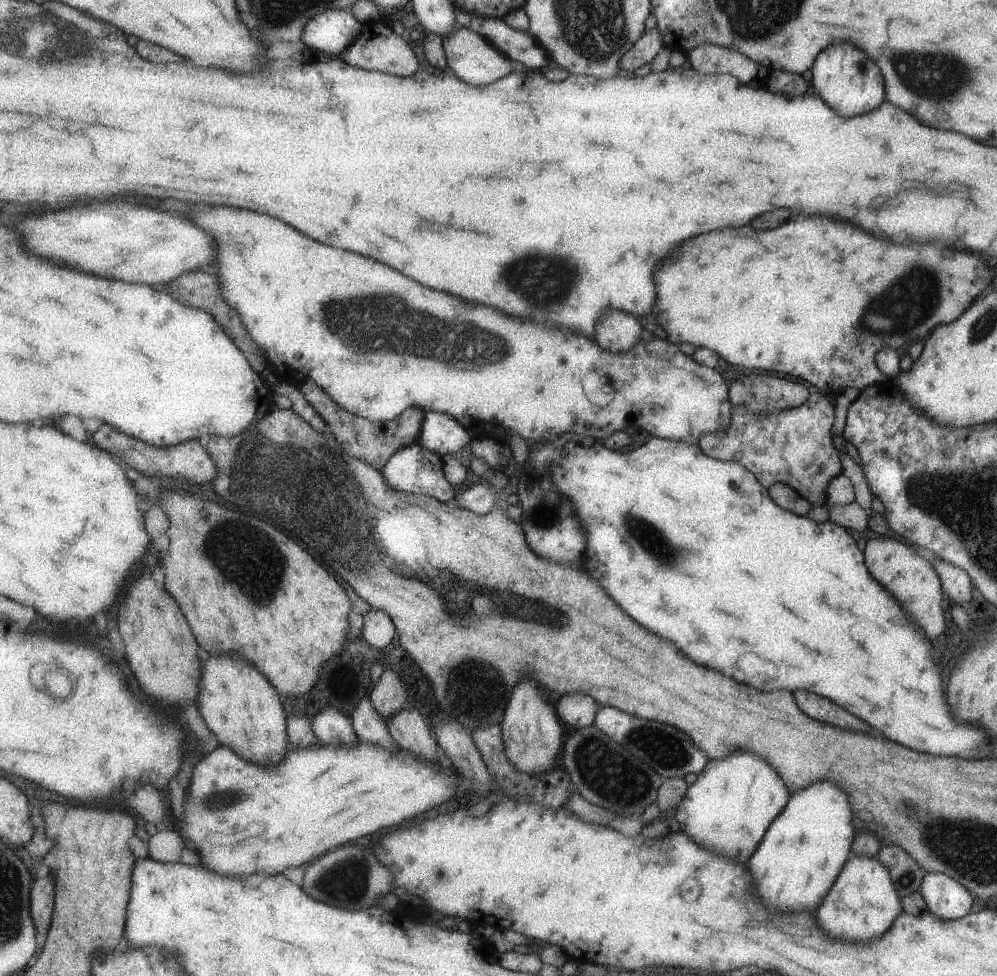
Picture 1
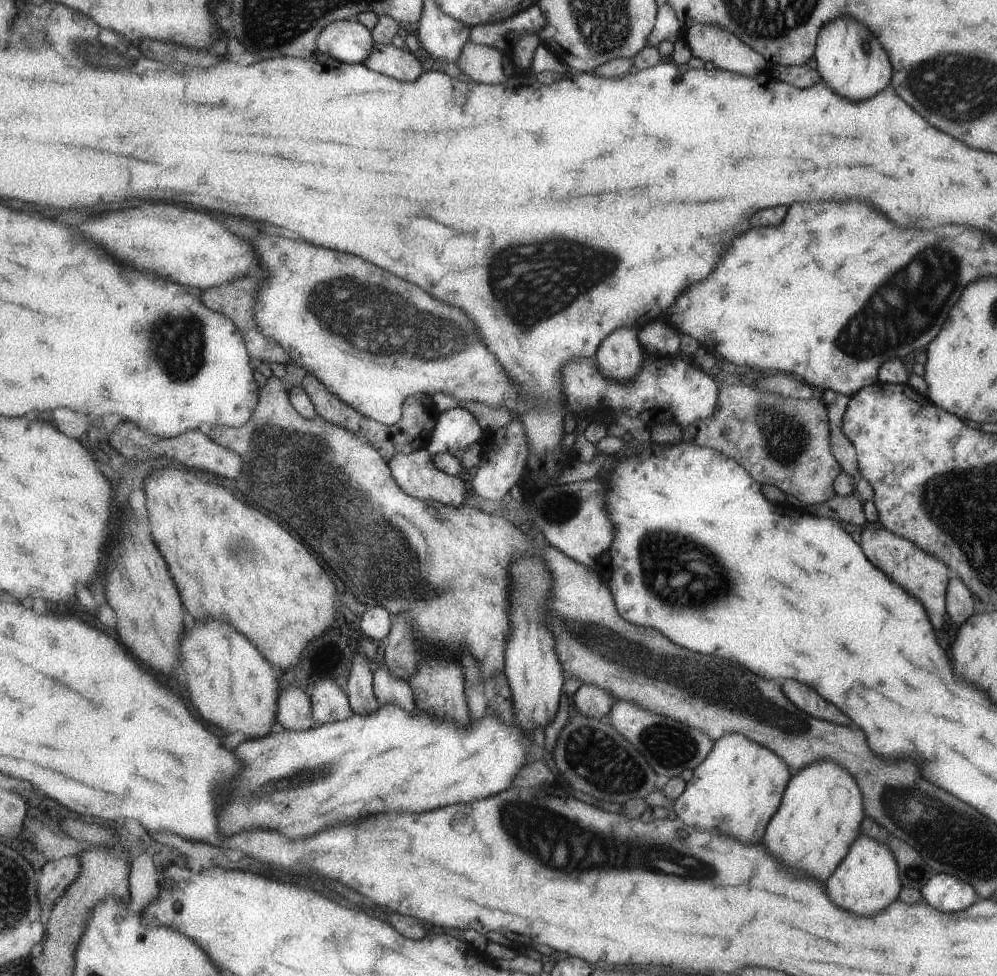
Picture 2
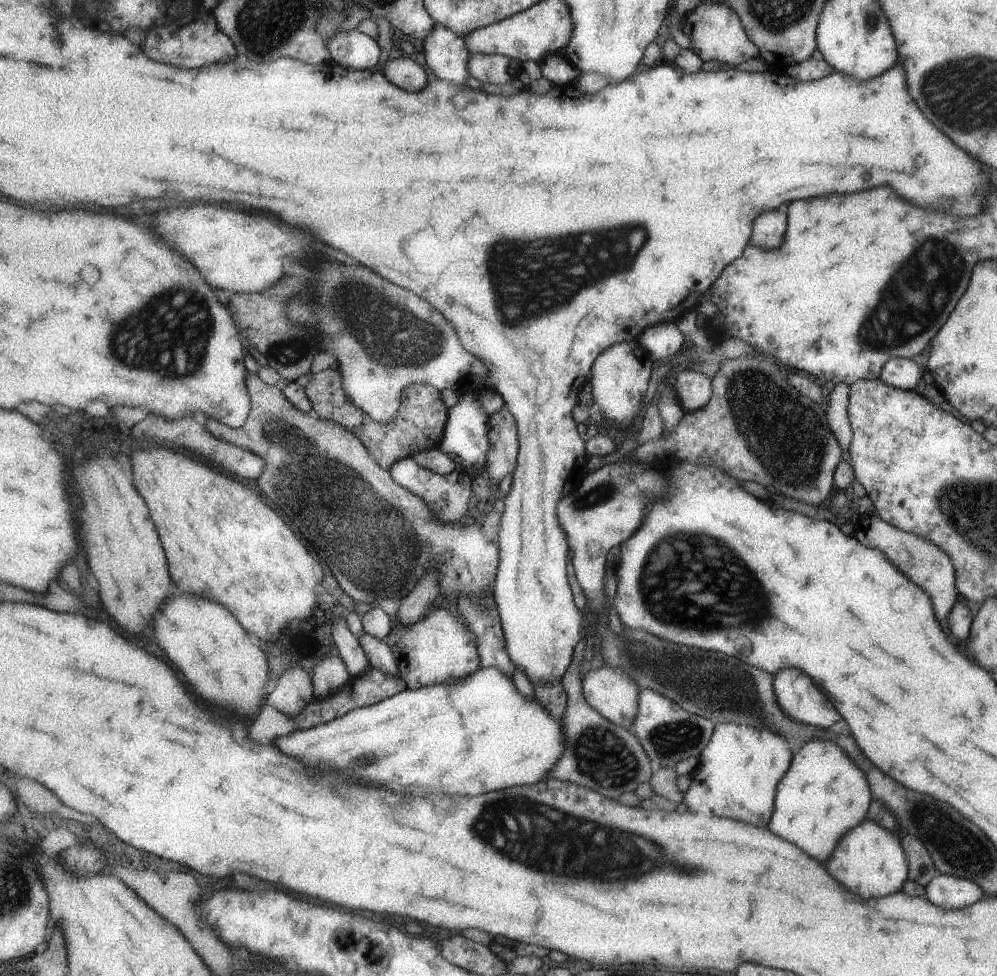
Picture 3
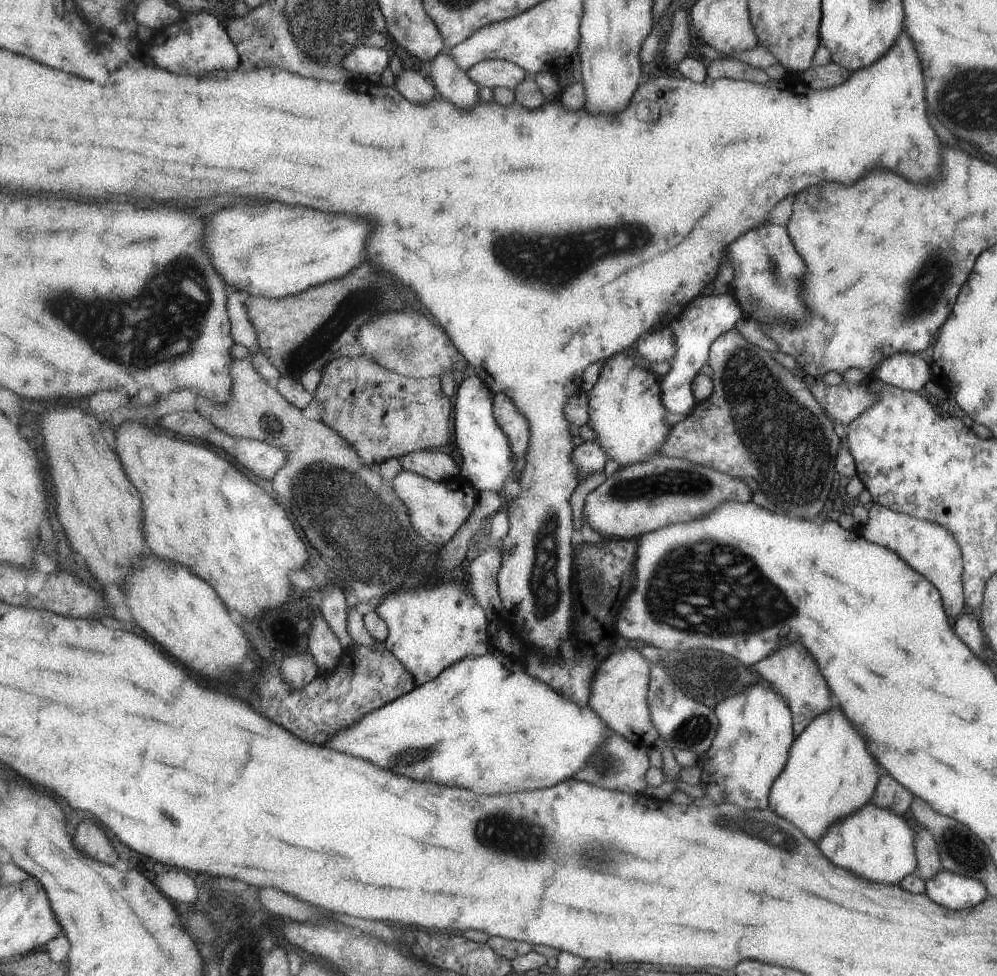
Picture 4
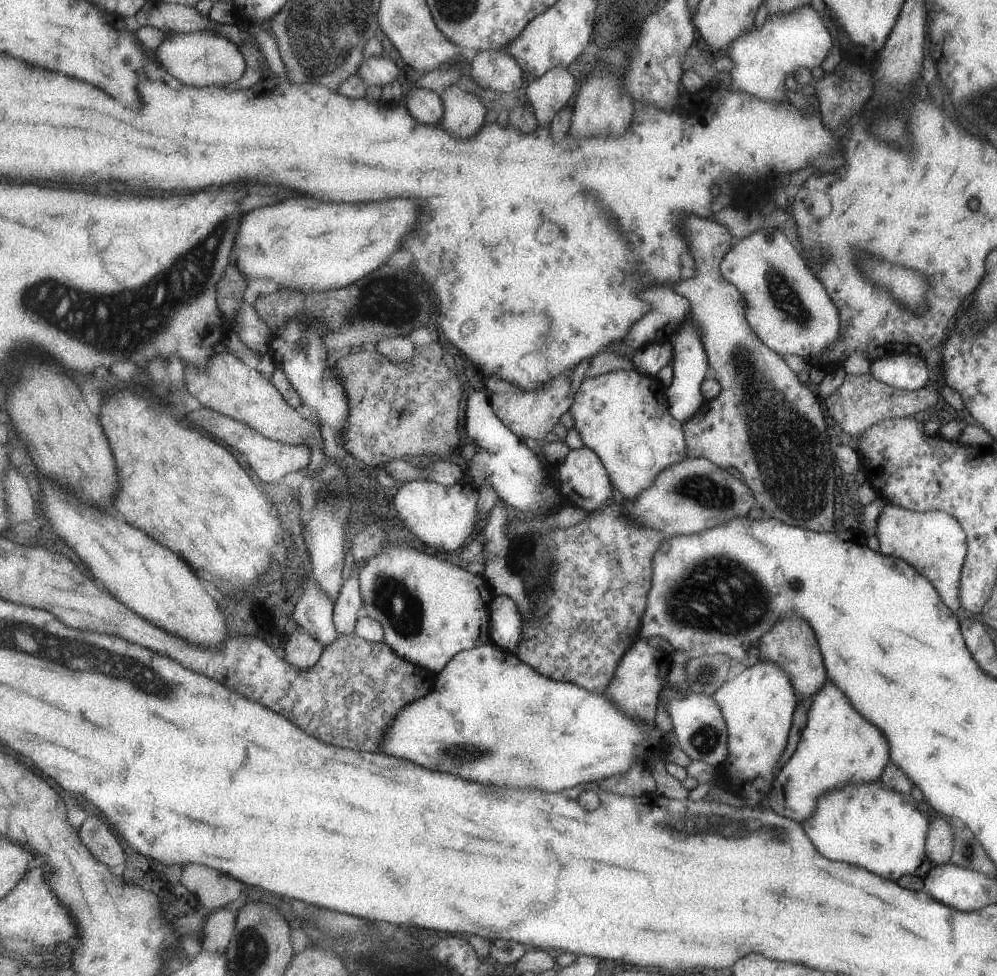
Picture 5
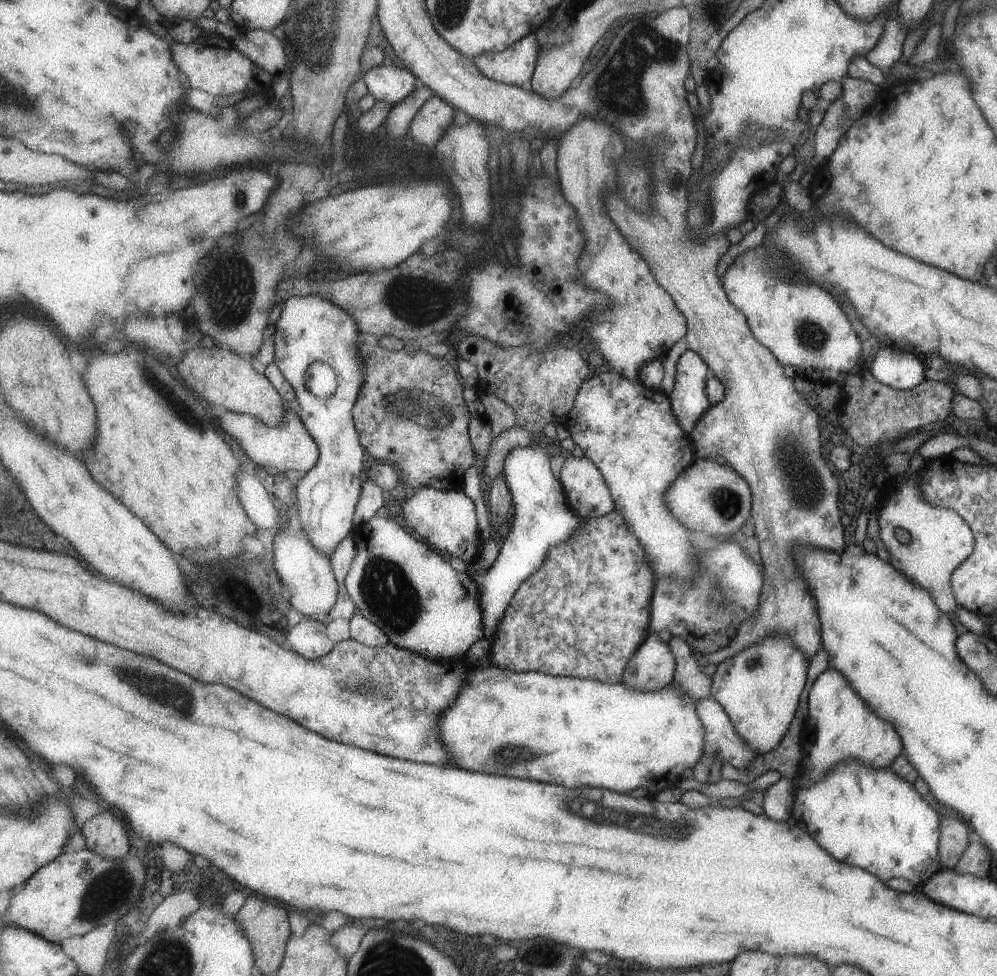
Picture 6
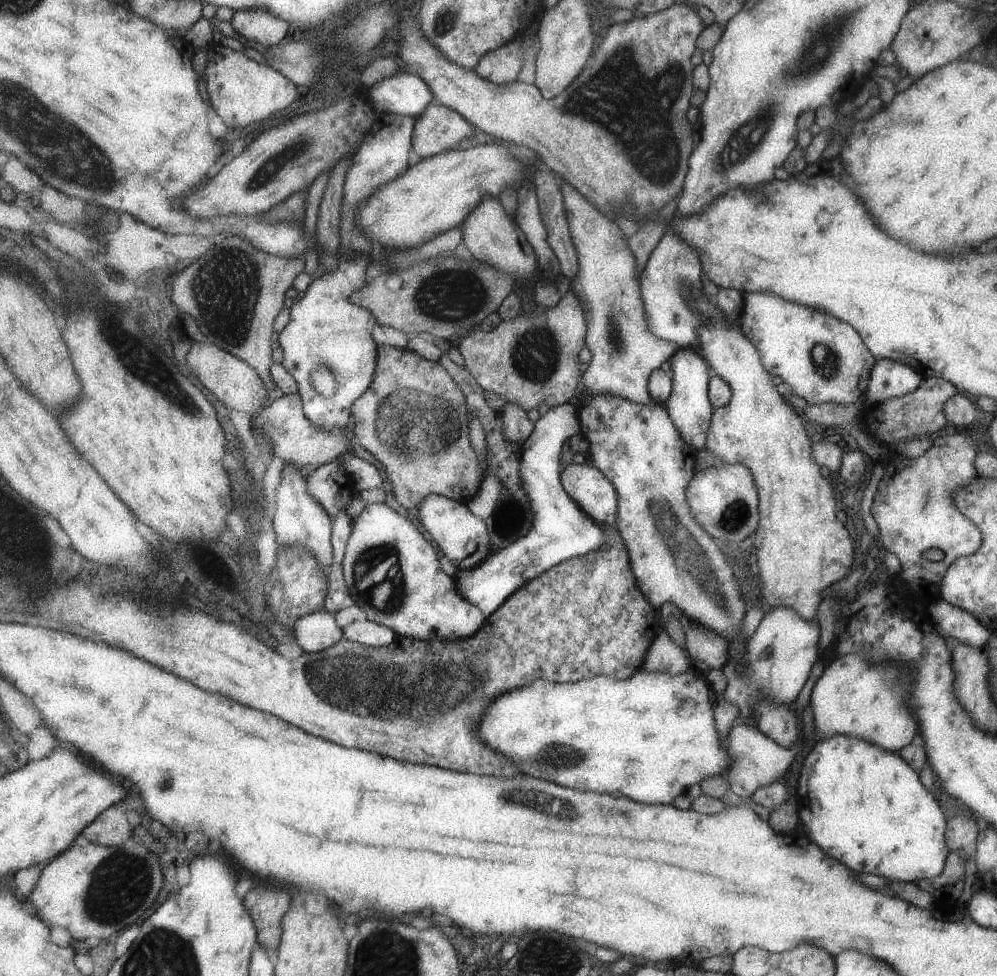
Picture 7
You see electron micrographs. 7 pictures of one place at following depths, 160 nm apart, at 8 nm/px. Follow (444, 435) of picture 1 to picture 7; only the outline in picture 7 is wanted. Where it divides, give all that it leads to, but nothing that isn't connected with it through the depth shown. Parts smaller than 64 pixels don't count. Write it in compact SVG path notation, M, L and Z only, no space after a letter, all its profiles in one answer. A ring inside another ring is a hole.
M570 402L559 404L551 409L543 409L541 416L534 423L531 434L522 442L519 473L521 488L533 512L531 527L524 536L486 556L485 560L481 560L481 564L476 564L470 569L459 569L454 578L457 588L461 588L461 596L465 596L465 600L480 608L485 618L528 580L537 578L537 575L554 564L605 548L605 540L609 540L605 526L590 519L559 482L557 458L561 452L561 445L573 434L579 433L577 408Z

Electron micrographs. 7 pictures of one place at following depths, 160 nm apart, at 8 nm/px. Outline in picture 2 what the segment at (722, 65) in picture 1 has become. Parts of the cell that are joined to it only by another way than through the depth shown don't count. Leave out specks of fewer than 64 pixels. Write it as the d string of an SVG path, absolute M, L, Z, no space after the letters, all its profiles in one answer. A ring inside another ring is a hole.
M700 24L691 25L682 35L691 51L691 56L700 58L704 62L711 62L714 67L729 72L737 72L743 76L755 76L763 70L768 70L770 64L749 45L741 42L732 32Z

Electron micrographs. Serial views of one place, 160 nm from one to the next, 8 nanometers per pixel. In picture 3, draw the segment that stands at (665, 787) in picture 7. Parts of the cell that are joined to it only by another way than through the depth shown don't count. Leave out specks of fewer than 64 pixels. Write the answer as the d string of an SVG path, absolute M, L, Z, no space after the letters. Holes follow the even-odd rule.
M480 666L475 672L465 679L459 679L451 684L425 685L418 689L403 689L396 695L380 700L379 702L370 704L366 707L361 707L338 719L326 722L325 724L317 725L310 729L293 731L289 736L281 736L275 740L277 748L281 748L281 752L309 764L309 768L325 772L329 768L337 768L345 778L351 780L353 778L363 778L371 784L379 782L385 790L397 792L397 794L409 794L409 796L421 796L423 794L465 794L465 796L479 796L485 792L493 792L493 790L503 790L509 786L517 786L519 784L533 784L537 780L546 777L546 772L552 768L554 762L559 758L561 751L564 751L563 735L560 727L560 720L555 720L548 711L542 707L534 698L526 700L515 690L511 678L500 673L496 668L481 668Z

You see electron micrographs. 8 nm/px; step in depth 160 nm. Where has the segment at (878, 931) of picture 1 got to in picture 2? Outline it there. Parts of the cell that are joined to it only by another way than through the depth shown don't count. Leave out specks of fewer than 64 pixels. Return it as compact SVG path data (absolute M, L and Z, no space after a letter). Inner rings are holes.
M859 835L848 848L848 854L841 859L841 868L829 876L829 884L825 884L829 898L837 908L843 908L857 916L875 916L881 912L895 896L899 896L901 883L899 869L892 852L881 843L869 837Z

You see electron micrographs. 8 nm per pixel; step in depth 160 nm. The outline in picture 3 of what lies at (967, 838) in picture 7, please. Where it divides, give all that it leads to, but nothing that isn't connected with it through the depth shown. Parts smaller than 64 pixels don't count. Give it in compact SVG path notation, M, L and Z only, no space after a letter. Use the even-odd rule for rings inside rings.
M905 835L900 839L904 855L908 861L909 880L917 882L919 886L925 886L933 876L935 876L935 866L932 857L924 847L924 843L911 835Z

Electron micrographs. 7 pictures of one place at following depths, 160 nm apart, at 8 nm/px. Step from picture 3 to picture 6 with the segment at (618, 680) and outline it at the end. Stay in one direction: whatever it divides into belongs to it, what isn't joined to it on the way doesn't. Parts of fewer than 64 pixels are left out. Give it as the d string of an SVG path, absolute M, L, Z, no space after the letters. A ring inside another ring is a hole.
M649 632L647 638L634 652L624 668L621 682L638 691L659 691L673 678L675 659L668 643L661 642L657 633Z

